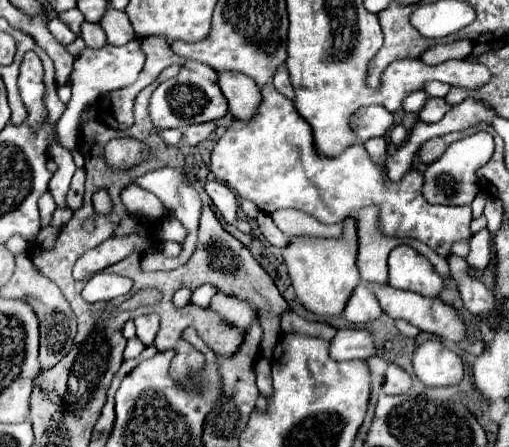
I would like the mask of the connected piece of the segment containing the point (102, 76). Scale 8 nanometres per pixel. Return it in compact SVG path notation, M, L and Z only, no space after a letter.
M134 38L126 46L110 46L110 44L106 44L100 50L86 48L82 52L82 56L76 58L74 70L70 74L70 80L72 80L72 100L68 102L68 106L66 106L62 118L58 120L58 126L56 126L58 142L66 150L74 150L76 142L78 142L78 118L80 118L80 112L88 104L94 104L100 96L132 84L138 78L142 66L144 66L144 54L140 50L140 38Z

